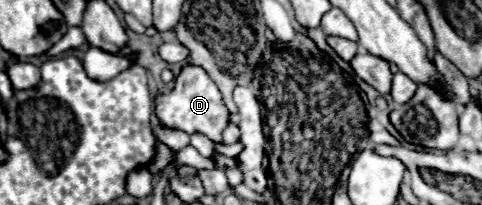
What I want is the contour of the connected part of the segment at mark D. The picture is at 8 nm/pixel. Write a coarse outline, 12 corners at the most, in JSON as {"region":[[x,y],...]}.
{"region":[[202,67],[154,97],[162,127],[222,143],[230,113]]}

